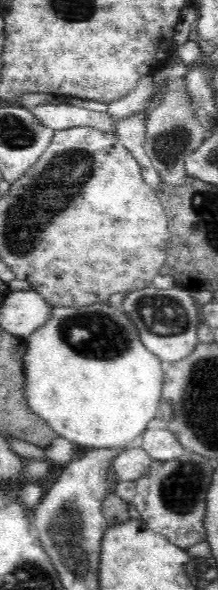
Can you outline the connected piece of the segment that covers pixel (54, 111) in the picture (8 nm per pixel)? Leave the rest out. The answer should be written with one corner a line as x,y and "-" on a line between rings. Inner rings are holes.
67,103
43,104
28,108
38,120
55,131
66,130
78,126
88,126
102,132
115,133
118,121
110,114
76,107

